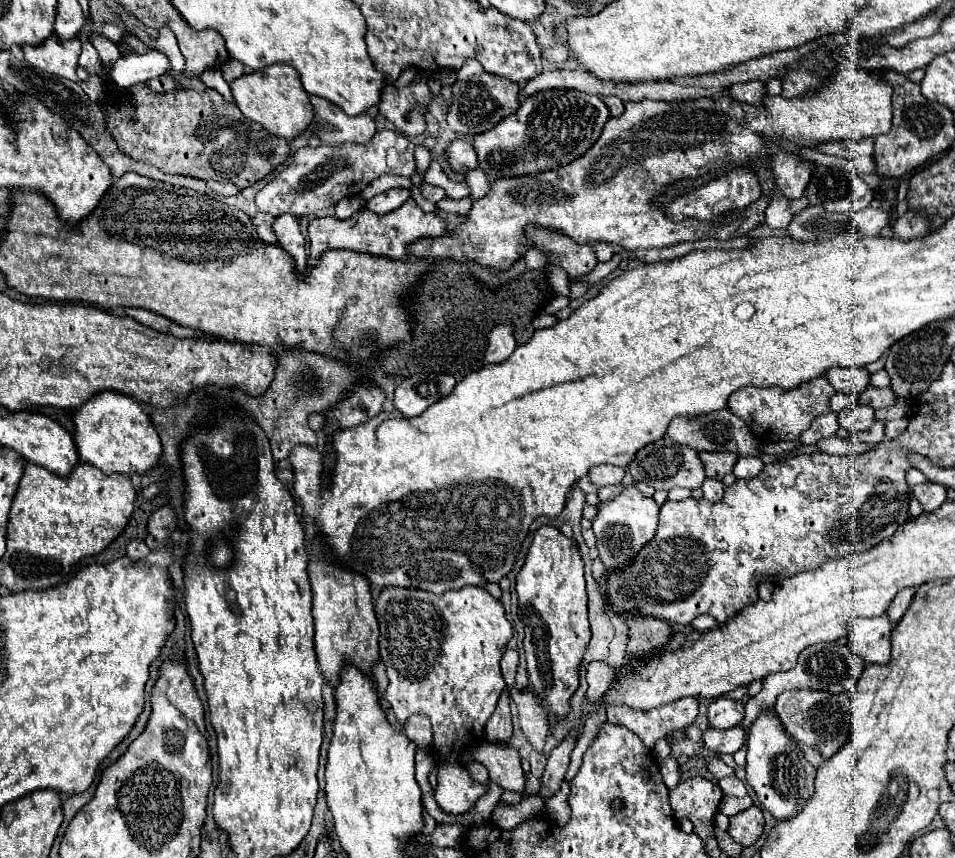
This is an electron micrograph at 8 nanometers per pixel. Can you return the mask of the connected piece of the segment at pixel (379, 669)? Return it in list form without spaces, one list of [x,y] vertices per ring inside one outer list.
[[[379,660],[372,669],[372,675],[377,683],[377,689],[379,691],[379,696],[381,697],[381,701],[384,702],[384,693],[385,689],[388,685],[388,679],[386,675],[385,665],[381,660]]]

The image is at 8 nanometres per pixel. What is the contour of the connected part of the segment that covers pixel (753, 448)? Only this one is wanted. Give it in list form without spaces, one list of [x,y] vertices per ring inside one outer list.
[[[721,409],[721,411],[713,411],[713,413],[707,413],[707,415],[695,415],[695,417],[675,417],[669,427],[667,427],[667,435],[679,443],[679,445],[687,445],[687,447],[693,447],[695,451],[727,451],[727,453],[737,453],[741,457],[749,457],[749,455],[755,455],[759,457],[763,451],[761,451],[761,441],[757,441],[747,425],[735,417],[733,413],[729,413],[729,409]]]

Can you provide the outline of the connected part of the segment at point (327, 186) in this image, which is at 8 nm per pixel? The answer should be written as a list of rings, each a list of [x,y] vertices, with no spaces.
[[[377,131],[371,143],[367,145],[303,147],[293,155],[293,163],[257,193],[255,203],[259,211],[271,213],[273,217],[283,215],[283,213],[291,213],[295,217],[315,215],[323,209],[335,207],[345,197],[359,195],[365,189],[365,185],[369,185],[373,179],[377,179],[383,173],[403,175],[403,177],[419,175],[425,183],[443,187],[447,191],[447,197],[451,199],[469,197],[469,185],[463,181],[447,179],[445,171],[439,165],[429,165],[425,173],[419,173],[415,165],[413,149],[415,145],[397,131]]]

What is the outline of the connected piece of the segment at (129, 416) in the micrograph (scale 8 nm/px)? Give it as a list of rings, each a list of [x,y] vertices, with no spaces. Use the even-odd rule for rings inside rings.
[[[99,391],[89,401],[73,411],[75,445],[79,459],[101,469],[103,473],[145,473],[157,465],[161,455],[161,441],[151,425],[149,415],[137,401],[117,391]]]

